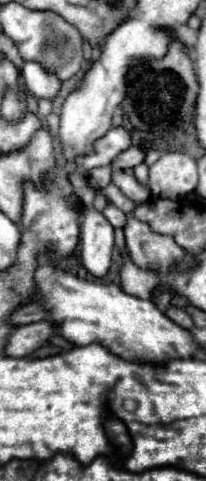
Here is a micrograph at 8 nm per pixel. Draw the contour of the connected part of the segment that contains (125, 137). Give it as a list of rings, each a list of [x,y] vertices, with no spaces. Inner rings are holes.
[[[111,128],[103,138],[99,138],[99,142],[95,142],[95,150],[89,156],[75,158],[75,162],[85,170],[97,166],[109,166],[129,146],[131,146],[131,132],[125,128]]]

